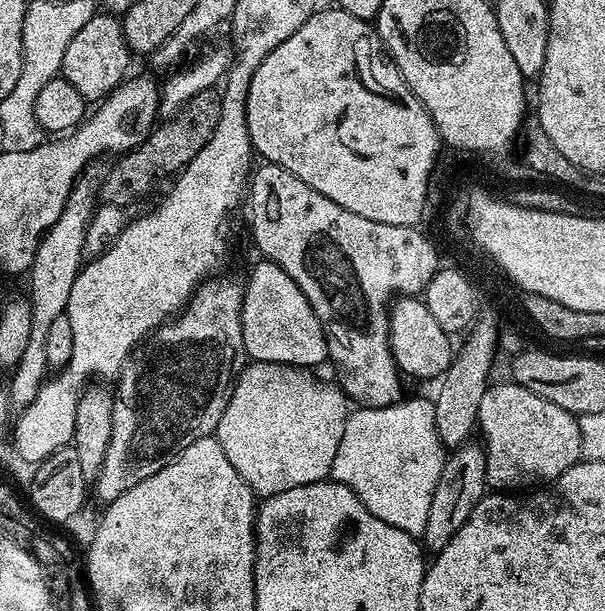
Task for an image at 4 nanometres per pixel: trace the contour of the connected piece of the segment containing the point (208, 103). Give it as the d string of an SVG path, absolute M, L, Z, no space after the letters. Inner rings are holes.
M217 88L195 94L178 114L157 124L138 147L117 158L119 160L101 180L99 200L103 204L128 205L148 194L164 177L179 174L213 136L220 116L221 92Z

